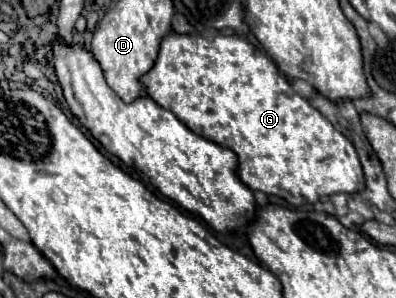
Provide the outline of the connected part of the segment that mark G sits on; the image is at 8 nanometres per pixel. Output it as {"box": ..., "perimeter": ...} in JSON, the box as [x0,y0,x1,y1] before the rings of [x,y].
{"box":[141,32,365,206],"perimeter":[[[171,32],[159,50],[155,66],[141,78],[147,94],[163,108],[171,110],[189,130],[213,140],[239,156],[239,176],[251,188],[267,196],[279,196],[293,206],[315,204],[323,196],[355,194],[365,190],[363,168],[353,144],[333,128],[305,98],[301,98],[277,66],[251,42],[233,34],[217,34],[215,40],[203,36],[181,36]]]}

